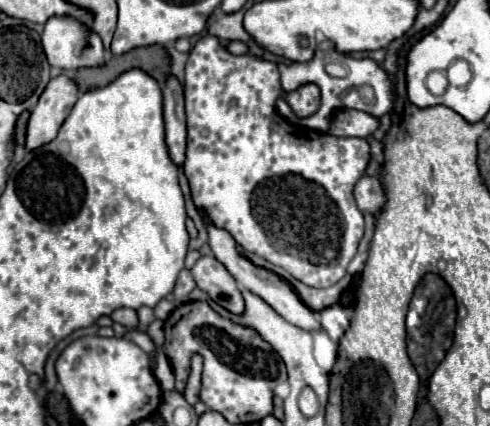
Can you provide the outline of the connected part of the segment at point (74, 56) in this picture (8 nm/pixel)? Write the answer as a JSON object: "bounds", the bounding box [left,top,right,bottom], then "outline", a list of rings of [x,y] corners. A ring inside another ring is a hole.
{"bounds":[41,16,105,70],"outline":[[[53,16],[45,24],[41,44],[49,66],[61,70],[77,70],[83,66],[95,68],[105,64],[101,38],[69,16]]]}

